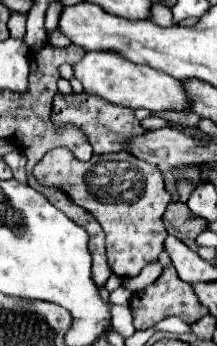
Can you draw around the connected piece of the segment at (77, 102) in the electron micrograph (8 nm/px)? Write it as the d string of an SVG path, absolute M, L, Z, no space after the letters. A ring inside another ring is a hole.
M86 92L82 94L56 94L54 96L54 108L52 108L52 122L56 126L62 126L62 124L74 124L78 126L88 142L92 144L94 148L94 154L106 154L106 152L120 152L120 150L126 150L124 148L124 142L126 142L126 136L138 136L142 132L146 132L140 122L136 120L134 112L130 108L122 106L114 106L106 100L98 100L98 96L90 96Z

